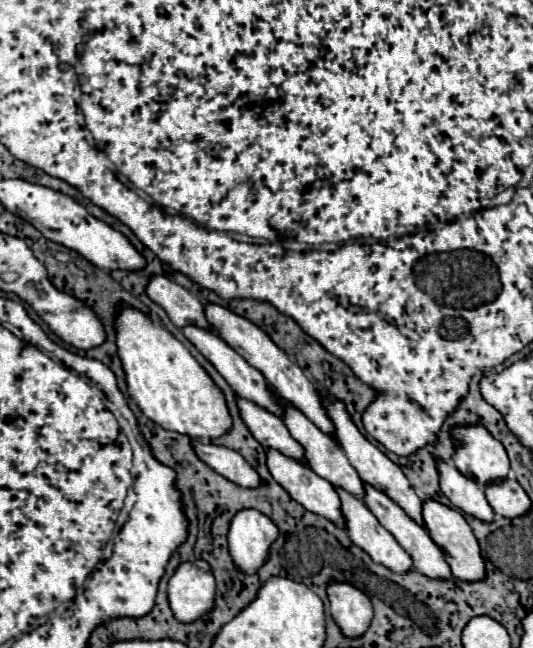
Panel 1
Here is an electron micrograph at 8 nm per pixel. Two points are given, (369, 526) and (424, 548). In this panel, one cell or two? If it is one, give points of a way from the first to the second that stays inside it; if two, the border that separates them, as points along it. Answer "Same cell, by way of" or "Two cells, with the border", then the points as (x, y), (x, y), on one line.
Two cells, with the border (361, 499), (366, 508), (376, 516), (378, 522), (396, 538), (396, 542), (412, 557), (413, 567)

